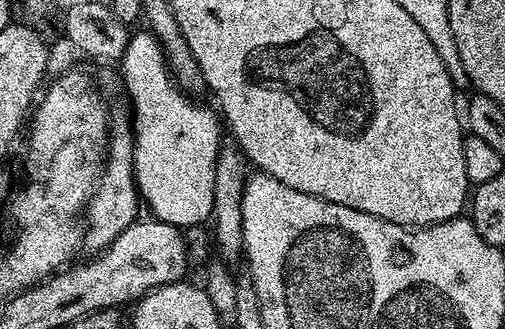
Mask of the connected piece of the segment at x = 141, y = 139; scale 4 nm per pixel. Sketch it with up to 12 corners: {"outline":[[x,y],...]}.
{"outline":[[148,29],[119,63],[133,178],[158,222],[208,223],[223,126]]}

